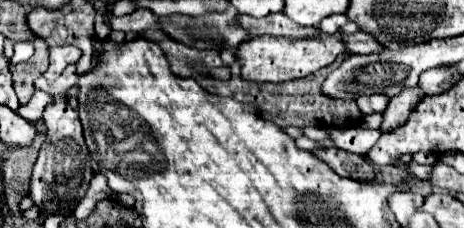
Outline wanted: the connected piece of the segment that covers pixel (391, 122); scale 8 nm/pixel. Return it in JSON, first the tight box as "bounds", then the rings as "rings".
{"bounds":[380,88,424,132],"rings":[[[412,88],[412,90],[400,92],[400,96],[390,98],[390,104],[384,110],[384,122],[382,122],[380,130],[388,132],[388,130],[394,130],[394,128],[402,126],[408,120],[414,106],[418,104],[418,100],[422,100],[422,96],[424,94],[422,94],[420,88]]]}

